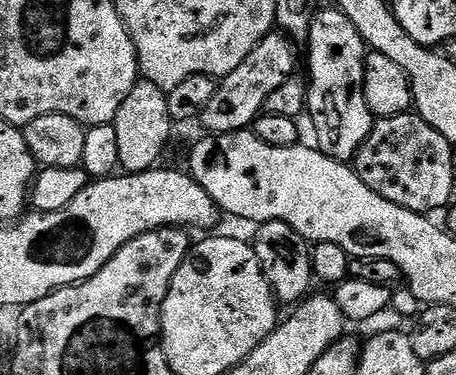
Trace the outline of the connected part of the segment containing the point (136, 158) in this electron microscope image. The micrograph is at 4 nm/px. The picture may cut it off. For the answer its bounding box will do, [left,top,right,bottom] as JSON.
[114,81,173,172]

